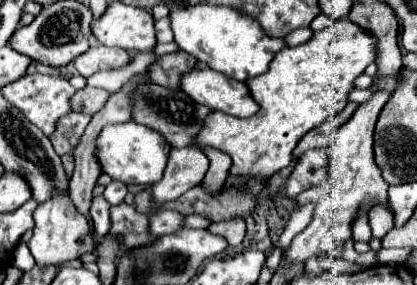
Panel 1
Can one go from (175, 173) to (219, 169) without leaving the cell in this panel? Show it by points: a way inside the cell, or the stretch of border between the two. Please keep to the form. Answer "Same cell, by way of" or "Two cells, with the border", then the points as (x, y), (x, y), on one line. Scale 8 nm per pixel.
Two cells, with the border (200, 185), (203, 182), (205, 175), (208, 173), (208, 168), (210, 165), (209, 158), (206, 156), (205, 151)

